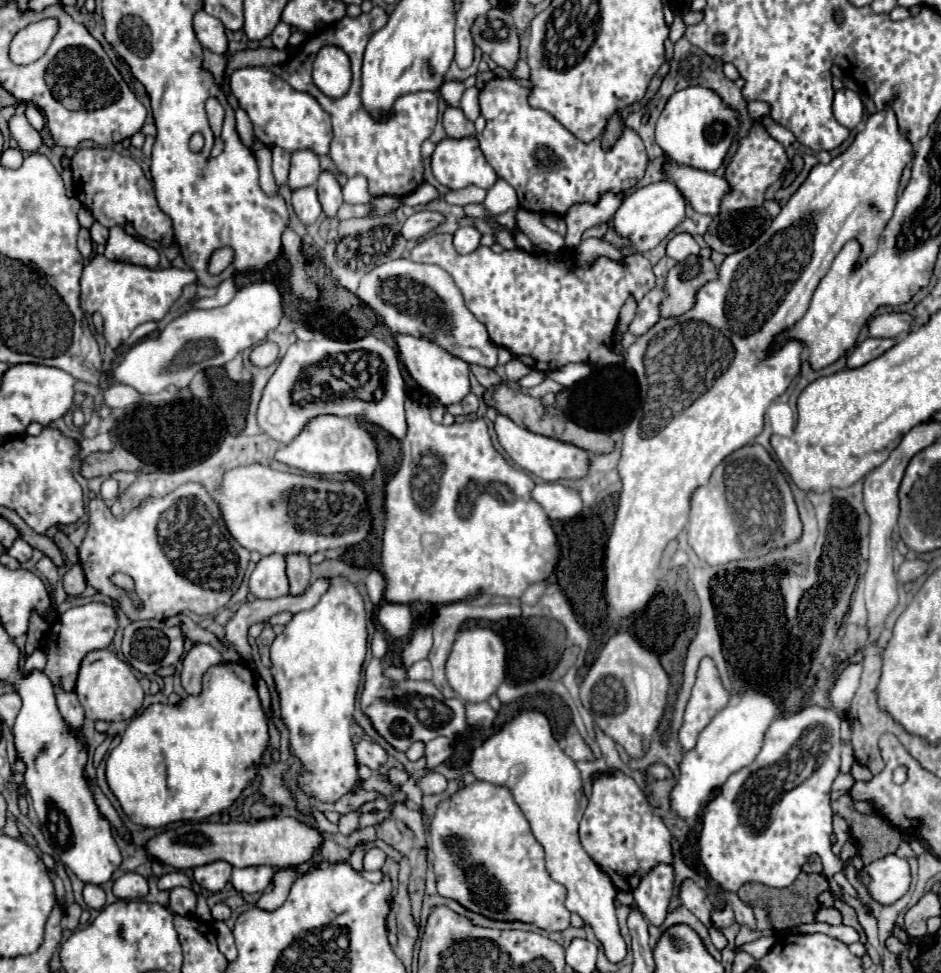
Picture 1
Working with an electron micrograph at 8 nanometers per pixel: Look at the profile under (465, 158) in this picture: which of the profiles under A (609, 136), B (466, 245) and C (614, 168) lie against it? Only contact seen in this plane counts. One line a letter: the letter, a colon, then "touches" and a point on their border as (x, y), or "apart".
A: apart
B: apart
C: touches (485, 157)

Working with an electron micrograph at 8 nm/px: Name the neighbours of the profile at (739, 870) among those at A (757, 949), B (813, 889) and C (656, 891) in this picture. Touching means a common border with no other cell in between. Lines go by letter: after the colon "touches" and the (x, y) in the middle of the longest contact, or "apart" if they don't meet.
A: apart
B: touches (771, 886)
C: apart

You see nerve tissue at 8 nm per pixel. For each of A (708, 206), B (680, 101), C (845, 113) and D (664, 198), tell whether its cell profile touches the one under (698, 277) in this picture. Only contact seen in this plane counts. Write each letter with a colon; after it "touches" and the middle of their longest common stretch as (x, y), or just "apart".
A: apart
B: apart
C: apart
D: apart

